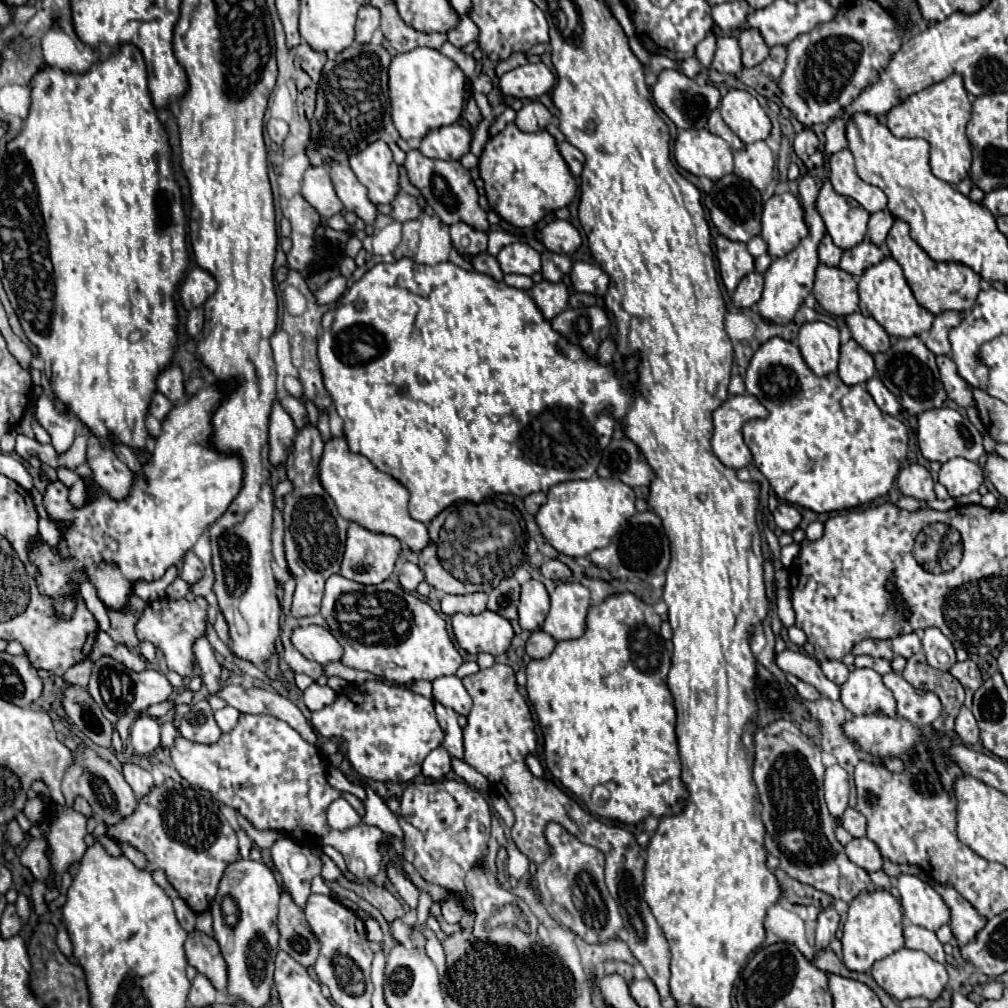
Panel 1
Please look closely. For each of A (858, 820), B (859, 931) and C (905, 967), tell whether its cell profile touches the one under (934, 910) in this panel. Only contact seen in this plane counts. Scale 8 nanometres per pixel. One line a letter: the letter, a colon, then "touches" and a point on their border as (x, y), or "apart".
A: apart
B: touches (900, 905)
C: apart

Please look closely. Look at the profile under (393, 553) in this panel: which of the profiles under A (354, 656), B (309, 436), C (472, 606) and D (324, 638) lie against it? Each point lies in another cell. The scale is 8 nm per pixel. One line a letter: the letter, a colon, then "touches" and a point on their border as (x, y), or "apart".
A: touches (361, 583)
B: touches (344, 547)
C: apart
D: apart

